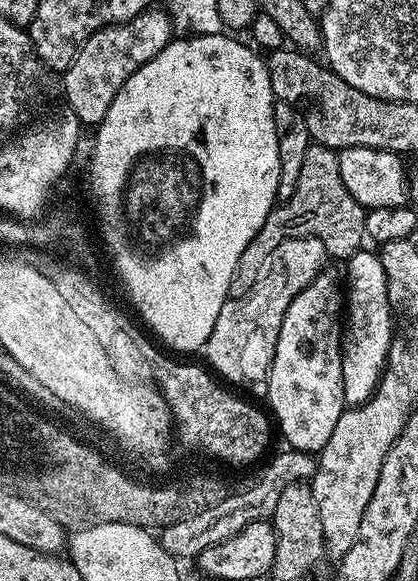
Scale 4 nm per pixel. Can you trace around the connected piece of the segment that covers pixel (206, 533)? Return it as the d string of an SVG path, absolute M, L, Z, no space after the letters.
M282 449L281 458L270 467L269 474L254 491L242 495L242 498L233 498L222 503L217 510L202 514L201 519L192 517L191 520L178 521L178 527L170 525L165 538L161 541L162 548L179 561L193 560L205 547L223 543L228 537L240 533L240 529L244 529L248 524L269 520L276 509L276 501L280 501L280 493L284 493L284 489L288 489L288 485L293 483L313 480L315 466L316 459L313 454L297 451L292 455L288 449Z

